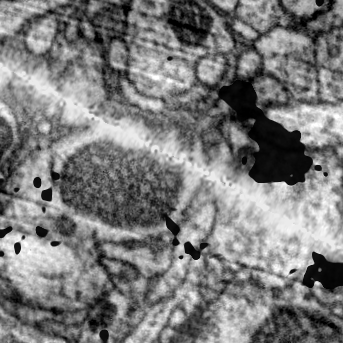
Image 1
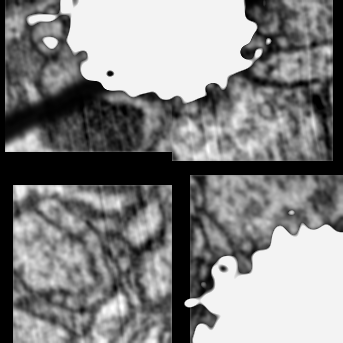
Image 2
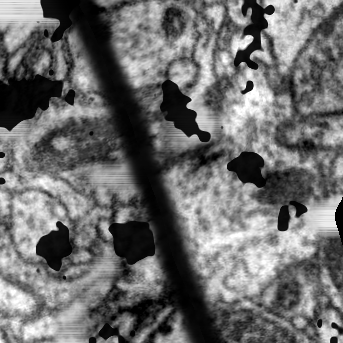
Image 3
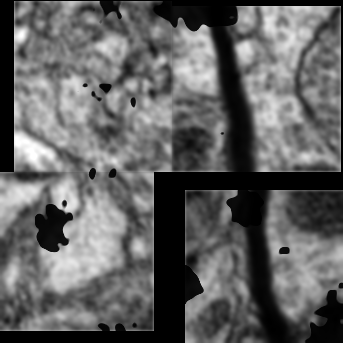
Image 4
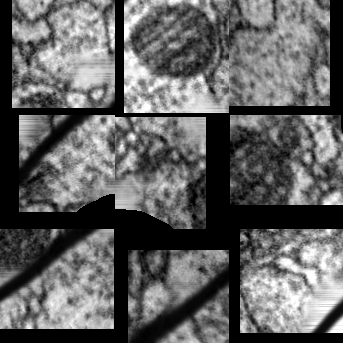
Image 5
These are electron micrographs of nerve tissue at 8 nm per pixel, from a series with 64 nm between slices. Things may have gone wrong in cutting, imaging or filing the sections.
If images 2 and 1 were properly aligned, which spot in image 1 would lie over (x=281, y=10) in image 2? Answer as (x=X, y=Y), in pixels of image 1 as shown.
(x=314, y=69)

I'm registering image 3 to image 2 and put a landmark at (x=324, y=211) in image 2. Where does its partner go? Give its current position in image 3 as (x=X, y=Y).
(x=269, y=248)

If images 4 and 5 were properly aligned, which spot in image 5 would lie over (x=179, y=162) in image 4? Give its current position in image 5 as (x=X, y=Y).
(x=20, y=249)

